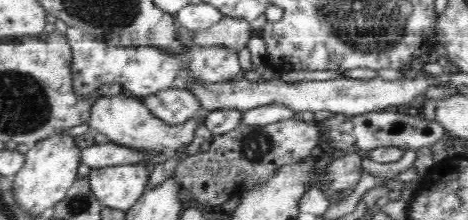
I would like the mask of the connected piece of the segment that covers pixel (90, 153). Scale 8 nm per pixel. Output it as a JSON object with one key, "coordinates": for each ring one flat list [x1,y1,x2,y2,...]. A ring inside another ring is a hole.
{"coordinates":[[117,142,92,144,83,149,81,163,89,167,116,166,117,164,136,164,141,161,155,159,163,153,163,150,157,148,135,147,129,144]]}

